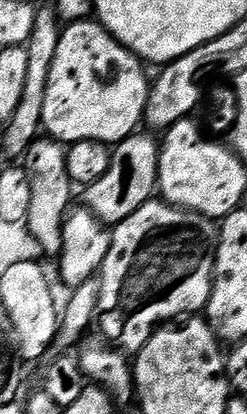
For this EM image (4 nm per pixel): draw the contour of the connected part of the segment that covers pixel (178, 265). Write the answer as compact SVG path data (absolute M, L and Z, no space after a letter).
M163 198L147 200L130 218L111 229L112 245L106 262L102 262L98 279L98 328L109 345L119 346L125 353L141 352L152 335L169 322L200 314L207 309L216 274L216 247L220 241L217 221L185 208L175 208Z

